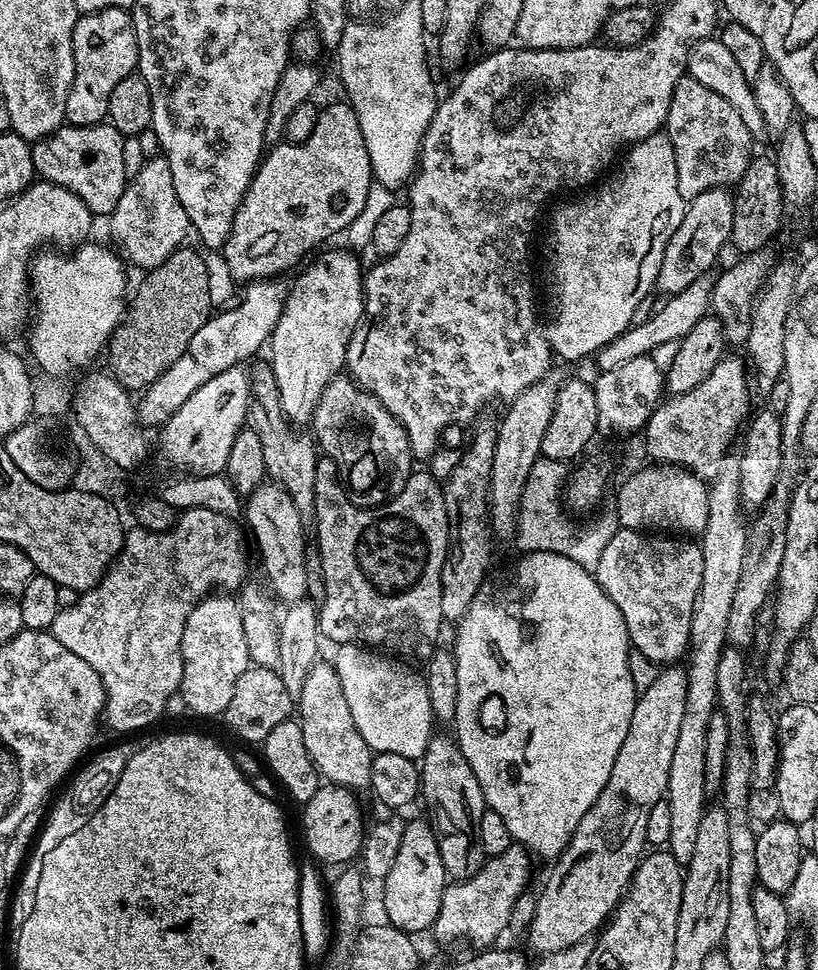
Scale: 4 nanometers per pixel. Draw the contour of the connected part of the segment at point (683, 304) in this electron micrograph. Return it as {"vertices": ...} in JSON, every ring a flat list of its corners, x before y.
{"vertices":[[707,274,698,278,696,282,690,282,690,286,686,286,686,290,667,297,663,301,665,304,653,316,633,323,631,328,618,334,618,338,614,338,606,346,602,346,594,357,597,369,600,372,614,370,617,366,630,362,630,358,649,355,656,346,660,346,664,342,679,342,683,336,690,334,690,330,694,330,694,326,698,326,698,322,709,315,712,307,712,281,713,277]]}

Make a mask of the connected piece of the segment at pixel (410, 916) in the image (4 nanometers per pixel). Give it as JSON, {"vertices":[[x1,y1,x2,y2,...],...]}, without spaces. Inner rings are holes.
{"vertices":[[409,819,404,826,402,842,398,845,398,858,394,858,394,866,382,882,387,923,409,934,417,934,423,928,424,931,431,929,438,918,445,887,446,877,442,856,438,854,436,832,427,819]]}

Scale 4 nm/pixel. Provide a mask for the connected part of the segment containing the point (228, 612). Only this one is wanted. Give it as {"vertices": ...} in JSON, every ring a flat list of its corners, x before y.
{"vertices":[[209,594,201,600,198,606,194,606,194,610,190,610,190,618,186,618,186,626,182,630,182,646,180,653,182,654,182,682,180,683,179,699,184,699,184,704,196,716,216,716,223,717,226,706,230,706,230,698,234,695,234,685,238,683,238,678,242,678,242,674,250,667,248,651,246,650,246,634,242,631,242,614,240,613,240,605,235,599,232,600,228,594]]}

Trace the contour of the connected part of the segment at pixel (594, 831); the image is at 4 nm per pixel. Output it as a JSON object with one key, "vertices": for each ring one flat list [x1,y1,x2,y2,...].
{"vertices":[[668,666,657,672,660,673,645,688,643,685,642,691,637,695,634,714,630,714,630,730,626,734,626,742,622,742,622,750,618,750,614,770,610,770,610,778,606,778,602,794,598,794,594,806,590,806,586,814,582,814,582,822,578,822,570,842,549,867,553,868,544,880,544,889,540,896,535,897,536,909,527,926,526,935,529,946,536,954,560,952,599,933,616,911,620,897,628,891,628,884,632,881,636,867,645,855,648,844,646,818,650,818,650,810,654,810,656,803,665,799,668,790,670,761,674,759,678,730,682,727,682,718,686,712,688,685,688,673,683,667]]}

